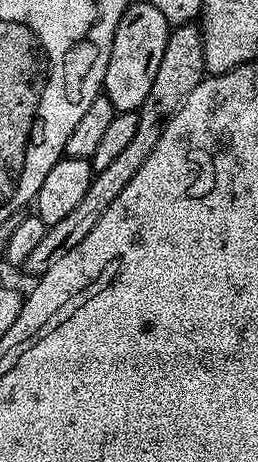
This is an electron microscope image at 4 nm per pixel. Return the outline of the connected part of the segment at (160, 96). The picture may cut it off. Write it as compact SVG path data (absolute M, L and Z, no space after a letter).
M193 21L174 26L169 33L167 49L163 49L163 61L159 61L159 70L151 84L151 93L147 93L147 101L143 101L140 111L137 112L139 125L135 128L135 137L131 137L131 142L119 152L115 161L111 161L111 165L107 165L107 169L94 174L83 201L79 201L79 205L75 205L75 209L71 209L71 213L67 213L63 221L52 224L46 230L43 241L35 245L31 257L27 257L23 264L24 270L29 270L33 277L40 277L47 269L51 269L51 265L55 265L55 261L59 261L66 253L71 253L71 249L75 249L75 245L79 245L79 241L83 241L83 237L87 237L87 233L95 229L95 225L99 225L99 217L107 213L107 205L111 205L111 201L115 201L115 197L119 197L119 193L127 189L131 177L135 177L143 161L151 157L151 149L159 145L159 137L163 137L163 129L167 129L171 117L179 113L183 101L191 97L195 85L199 85L206 75L200 26Z

